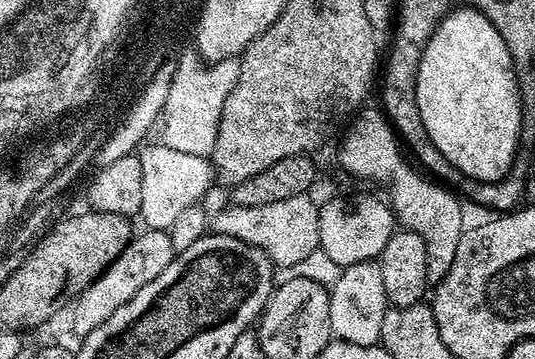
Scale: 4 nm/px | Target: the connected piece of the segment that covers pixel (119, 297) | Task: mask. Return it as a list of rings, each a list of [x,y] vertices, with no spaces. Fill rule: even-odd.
[[[144,230],[141,233],[141,236],[140,233],[133,235],[126,250],[118,254],[113,264],[85,292],[75,297],[71,308],[73,307],[72,328],[77,332],[77,337],[86,337],[92,330],[102,326],[102,322],[106,322],[106,318],[110,318],[110,314],[114,314],[118,306],[126,306],[126,302],[130,302],[130,298],[134,298],[134,294],[138,294],[142,286],[146,286],[146,282],[154,282],[154,278],[158,278],[158,274],[162,274],[162,270],[170,266],[174,247],[172,248],[172,240],[168,237],[169,233],[164,230]]]

